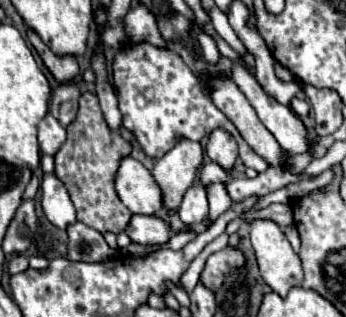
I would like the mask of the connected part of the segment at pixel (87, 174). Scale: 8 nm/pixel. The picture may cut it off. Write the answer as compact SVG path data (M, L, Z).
M82 93L80 109L76 119L68 125L68 139L54 155L56 159L56 175L66 185L70 199L76 207L78 221L88 227L106 233L124 231L132 213L122 205L114 191L114 167L118 167L118 159L130 153L130 143L122 139L118 131L110 131L106 121L102 119L102 111L98 105L98 97L94 93Z

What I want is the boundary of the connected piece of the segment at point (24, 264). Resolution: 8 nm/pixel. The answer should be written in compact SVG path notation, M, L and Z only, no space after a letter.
M23 254L14 255L7 264L7 270L11 275L22 272L29 267L28 258Z

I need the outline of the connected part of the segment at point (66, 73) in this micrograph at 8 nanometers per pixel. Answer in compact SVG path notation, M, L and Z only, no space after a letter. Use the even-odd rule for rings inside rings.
M28 29L28 39L34 45L34 49L38 51L38 55L42 57L44 65L56 77L58 83L72 81L78 75L78 63L76 63L74 55L56 55L56 53L52 53L50 47L32 29Z

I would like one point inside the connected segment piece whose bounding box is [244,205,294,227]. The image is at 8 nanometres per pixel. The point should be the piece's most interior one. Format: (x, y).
(283, 215)

